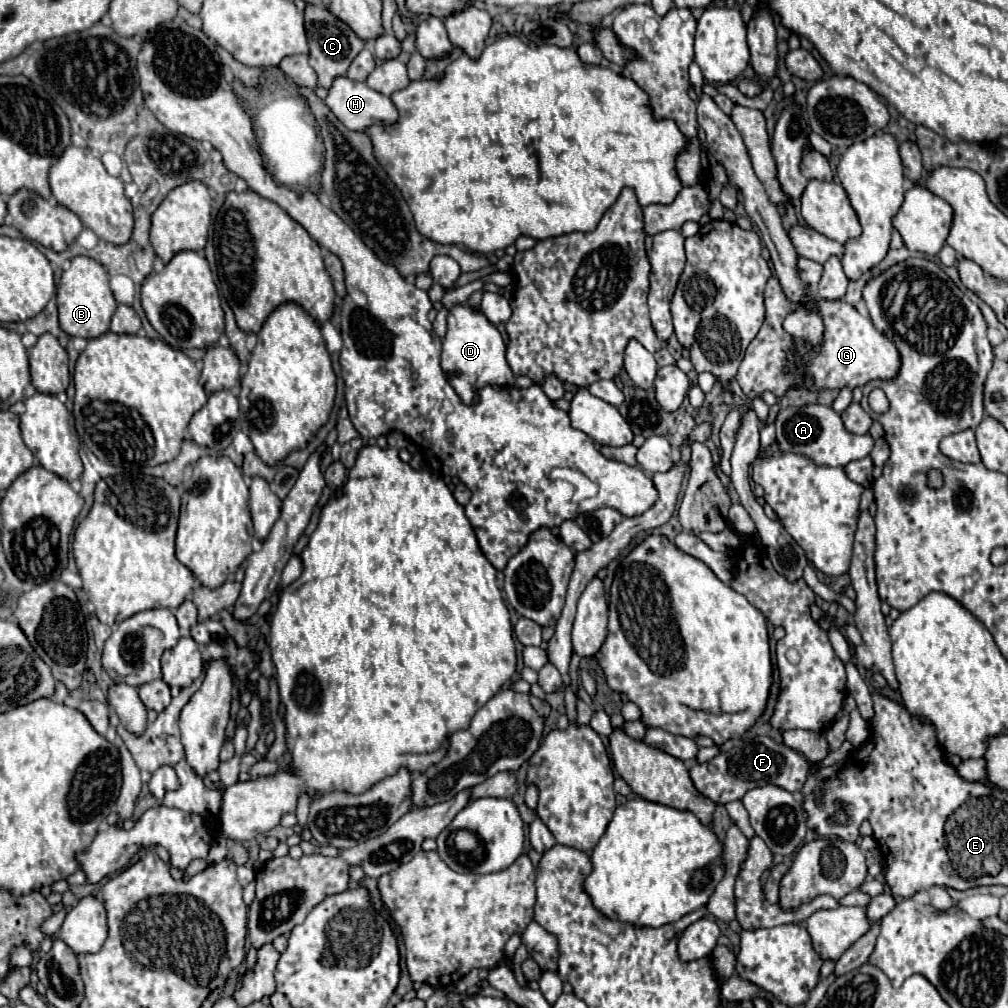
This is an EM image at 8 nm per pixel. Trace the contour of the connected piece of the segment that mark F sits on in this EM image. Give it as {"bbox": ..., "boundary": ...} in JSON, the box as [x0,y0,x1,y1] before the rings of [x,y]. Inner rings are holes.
{"bbox":[689,736,809,804],"boundary":[[[757,736],[749,742],[737,742],[729,752],[721,752],[709,762],[695,762],[689,774],[695,788],[703,796],[713,800],[715,804],[729,804],[733,800],[741,800],[747,790],[765,784],[775,784],[779,788],[785,788],[787,792],[797,792],[803,788],[809,768],[809,762],[795,750],[787,748],[785,744],[777,744],[767,736]]]}

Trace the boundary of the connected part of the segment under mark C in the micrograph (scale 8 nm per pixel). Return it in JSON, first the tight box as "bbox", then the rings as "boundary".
{"bbox":[303,4,365,88],"boundary":[[[307,4],[303,10],[305,20],[305,32],[309,42],[309,64],[317,72],[319,84],[323,88],[331,88],[331,82],[335,76],[345,76],[351,60],[363,50],[365,40],[361,40],[343,20],[339,20],[335,14],[327,12],[321,4]]]}

